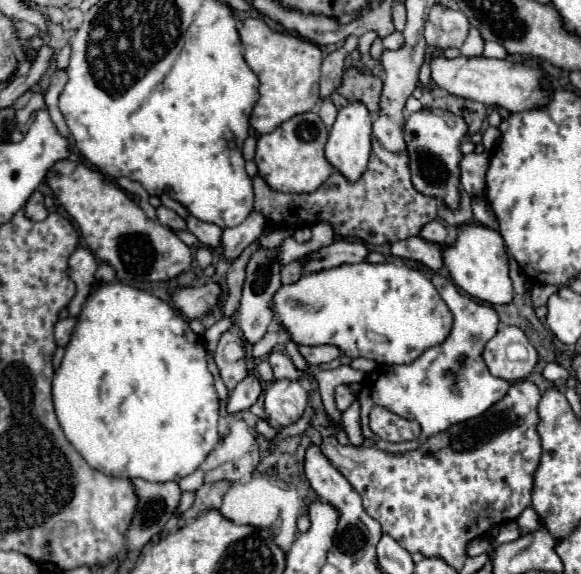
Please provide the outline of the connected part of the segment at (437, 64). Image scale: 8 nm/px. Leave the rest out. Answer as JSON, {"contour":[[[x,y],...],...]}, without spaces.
{"contour":[[[443,54],[433,56],[431,60],[431,80],[445,92],[475,100],[487,106],[501,106],[509,112],[519,112],[535,106],[547,104],[547,92],[541,88],[541,72],[523,64],[513,64],[507,60],[491,58],[447,58]]]}

